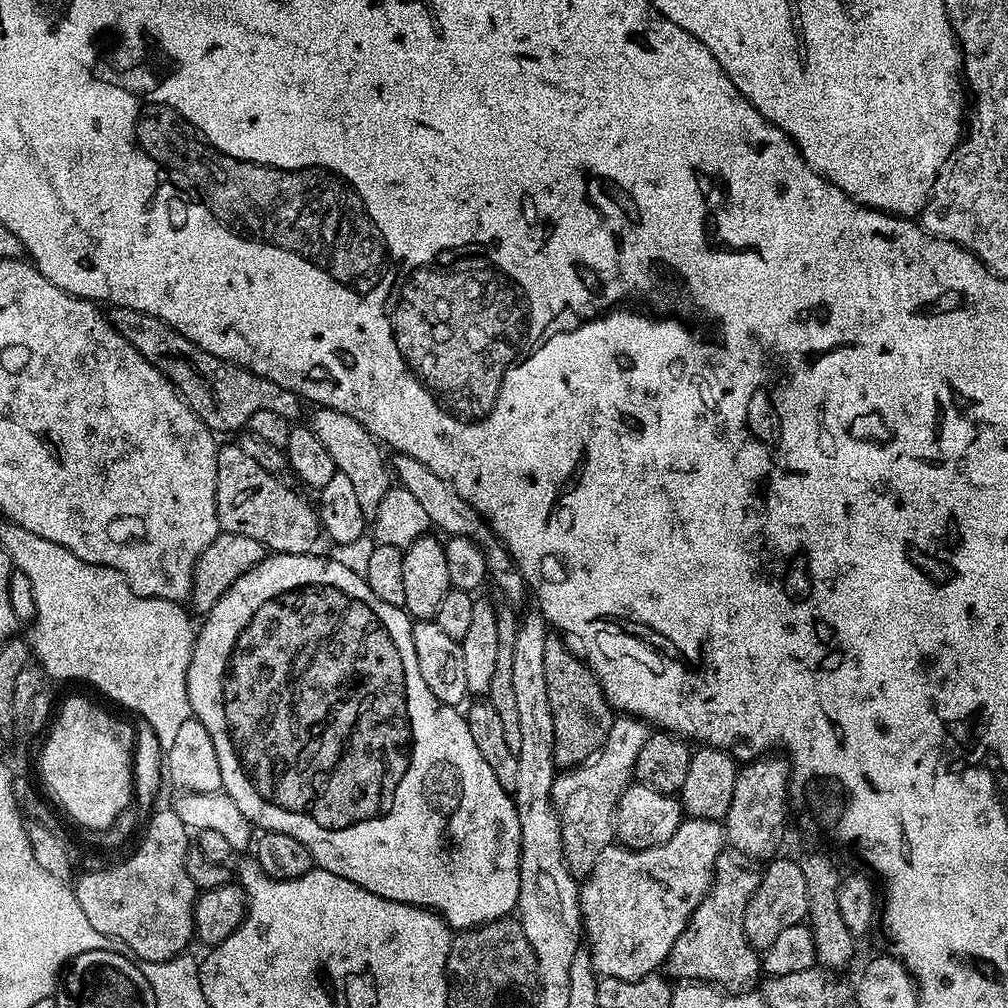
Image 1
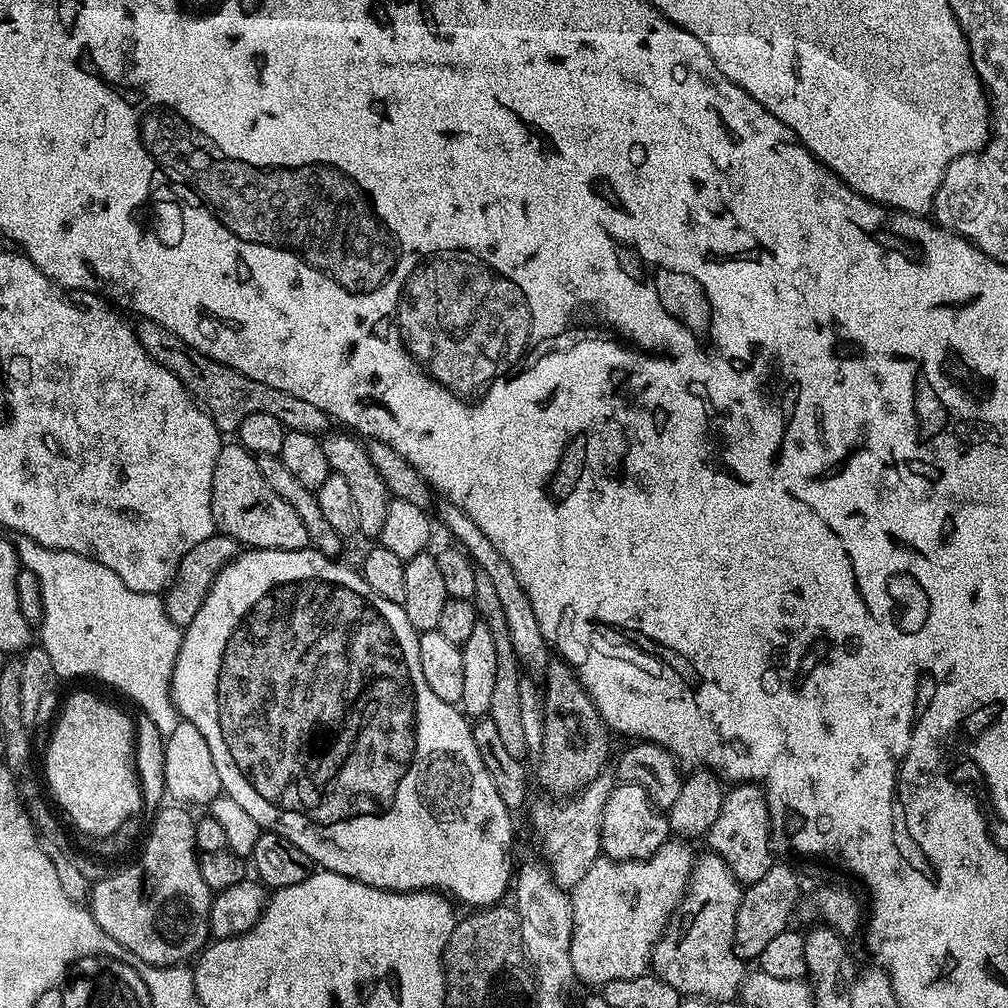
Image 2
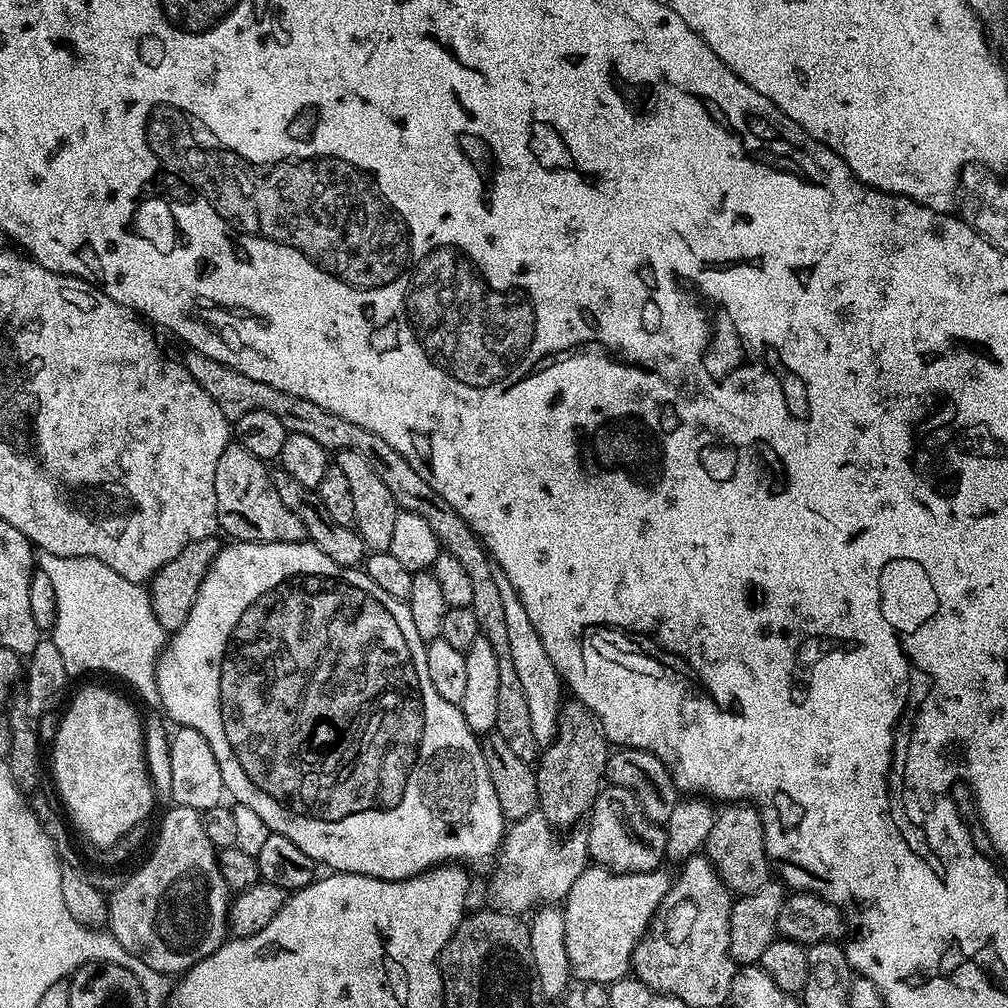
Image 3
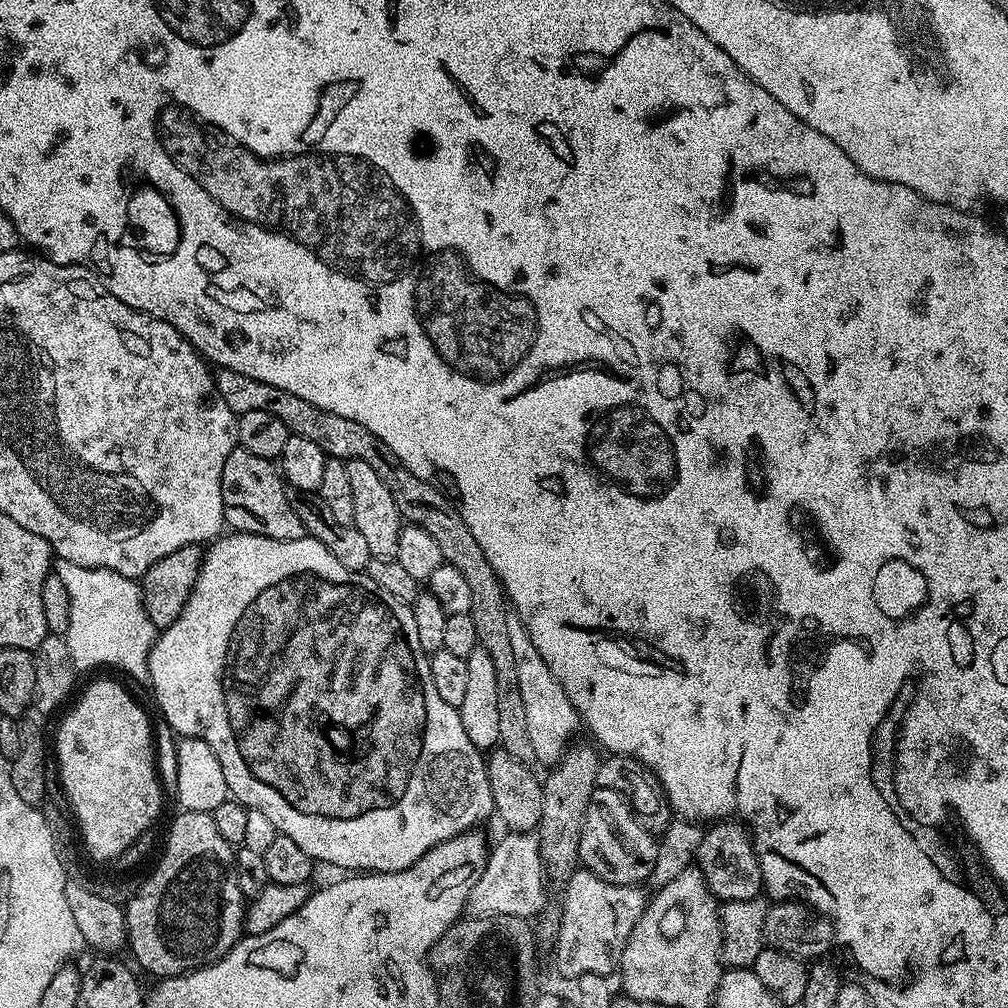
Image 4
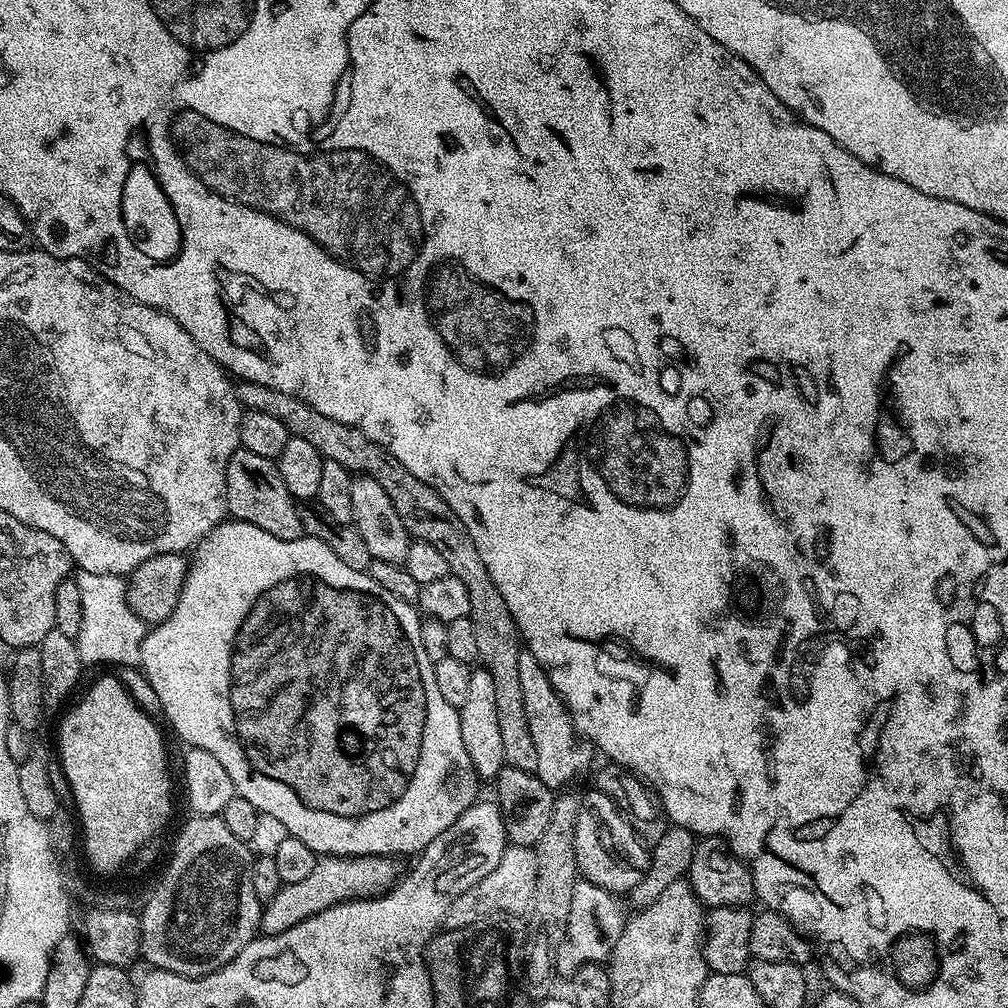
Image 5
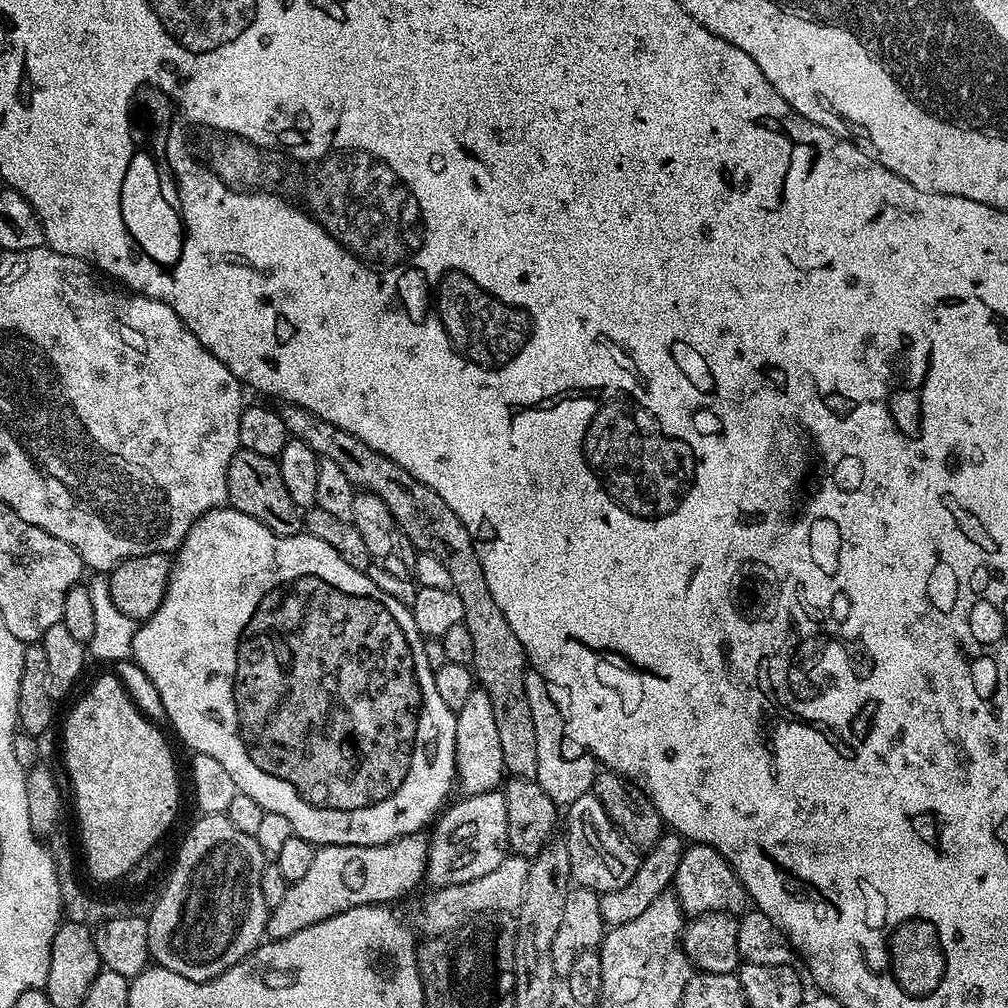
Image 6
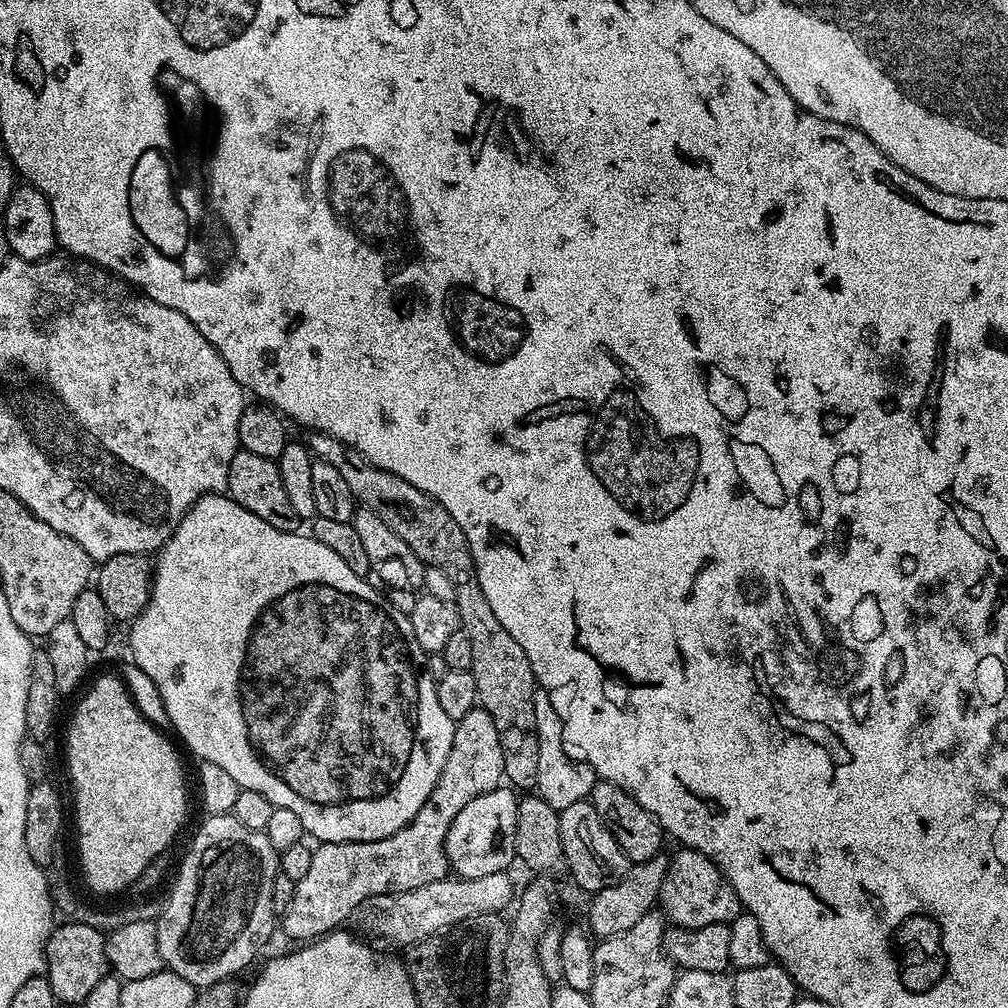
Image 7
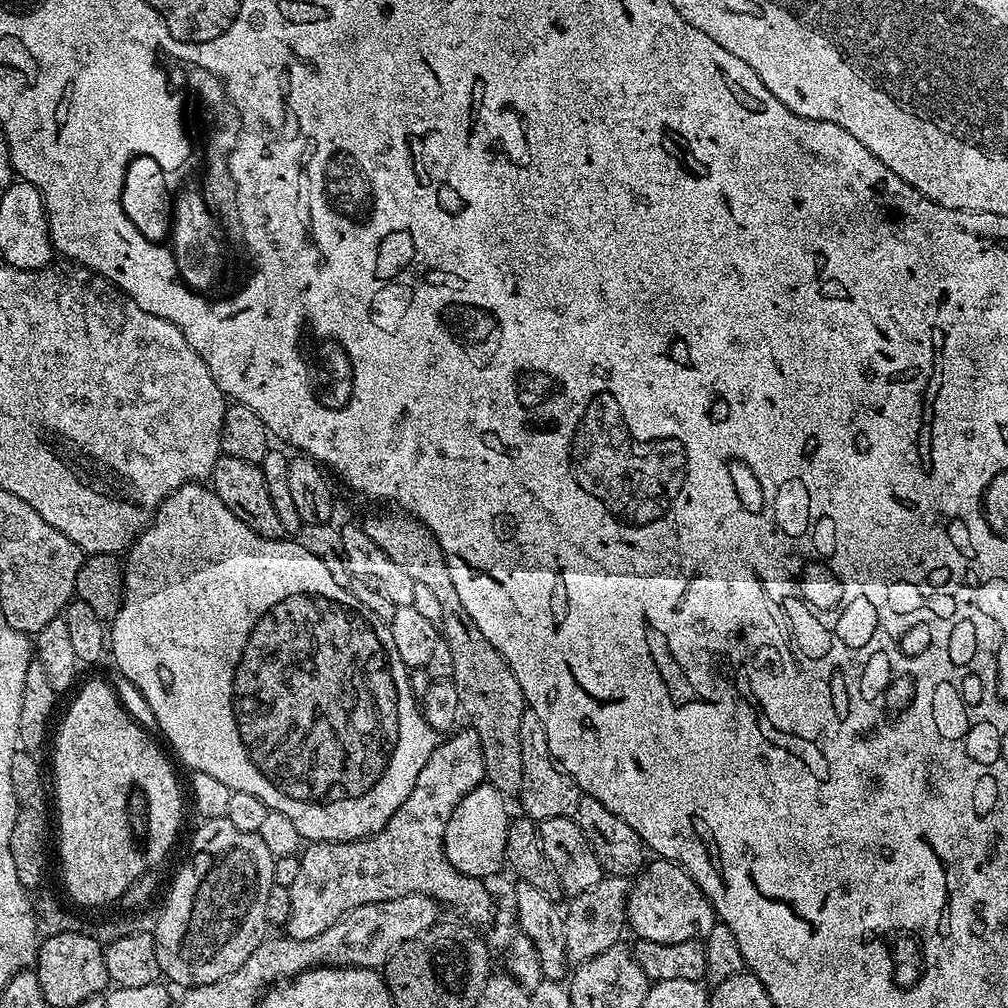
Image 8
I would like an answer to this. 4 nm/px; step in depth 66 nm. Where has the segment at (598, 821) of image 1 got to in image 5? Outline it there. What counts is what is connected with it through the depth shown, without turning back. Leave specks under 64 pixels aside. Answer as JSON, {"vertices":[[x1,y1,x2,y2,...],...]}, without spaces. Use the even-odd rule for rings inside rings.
{"vertices":[[513,844,505,848,502,858,498,858,498,866,482,878,482,882,474,882,470,890,458,894,450,902,450,906,442,913,442,924,445,929,465,928,471,924,479,924,503,914,505,917,520,916,532,907,534,898,534,878,536,877,536,853,532,848,523,848]]}

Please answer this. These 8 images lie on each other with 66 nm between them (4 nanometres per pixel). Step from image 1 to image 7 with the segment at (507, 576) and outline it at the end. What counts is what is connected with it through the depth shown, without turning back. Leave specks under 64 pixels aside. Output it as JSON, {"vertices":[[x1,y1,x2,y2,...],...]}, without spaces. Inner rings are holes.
{"vertices":[[537,690,534,694,534,718,538,730,538,778,535,791,549,806,557,810,587,801,598,783,597,774,589,764,570,755,564,737,560,734,562,718,558,718,547,691]]}

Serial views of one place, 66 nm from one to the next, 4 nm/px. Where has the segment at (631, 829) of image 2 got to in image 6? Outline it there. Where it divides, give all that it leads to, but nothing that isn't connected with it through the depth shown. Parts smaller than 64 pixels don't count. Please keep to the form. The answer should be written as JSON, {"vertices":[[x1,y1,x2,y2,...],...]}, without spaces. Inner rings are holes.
{"vertices":[[592,792,582,794,582,798,567,805,566,812,569,812,566,843,570,854,573,881,579,887,589,888,597,894,622,890,622,886,626,886,626,882,630,882,630,878,634,878,634,874,640,869,641,857,637,849,628,843,623,832,608,818,600,800],[600,824,604,824,604,848,596,837]]}

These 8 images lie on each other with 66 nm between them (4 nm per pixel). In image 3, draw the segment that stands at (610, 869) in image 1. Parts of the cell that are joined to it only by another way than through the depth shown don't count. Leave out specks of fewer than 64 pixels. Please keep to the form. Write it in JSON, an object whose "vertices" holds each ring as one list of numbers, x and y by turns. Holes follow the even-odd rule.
{"vertices":[[589,866,578,874,578,882,570,886,570,894,562,901,566,922,566,958,575,979,584,984,612,984,625,979,632,968,632,955,640,940,648,934,659,903,666,898,670,876,664,870,654,872,611,872,608,868]]}

